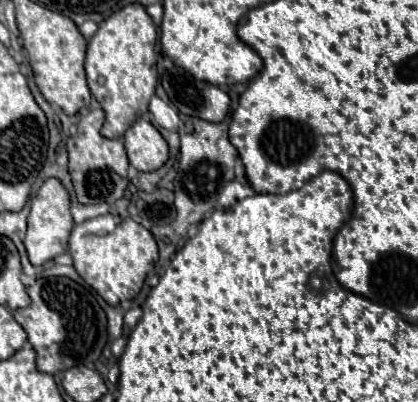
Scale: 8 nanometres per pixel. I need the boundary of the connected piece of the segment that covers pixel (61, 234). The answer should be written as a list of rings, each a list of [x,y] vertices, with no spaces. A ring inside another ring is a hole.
[[[47,178],[39,188],[37,196],[31,200],[31,214],[27,218],[27,236],[23,240],[29,260],[33,266],[41,266],[55,256],[67,250],[67,240],[73,228],[73,220],[69,214],[69,194],[57,178]]]

